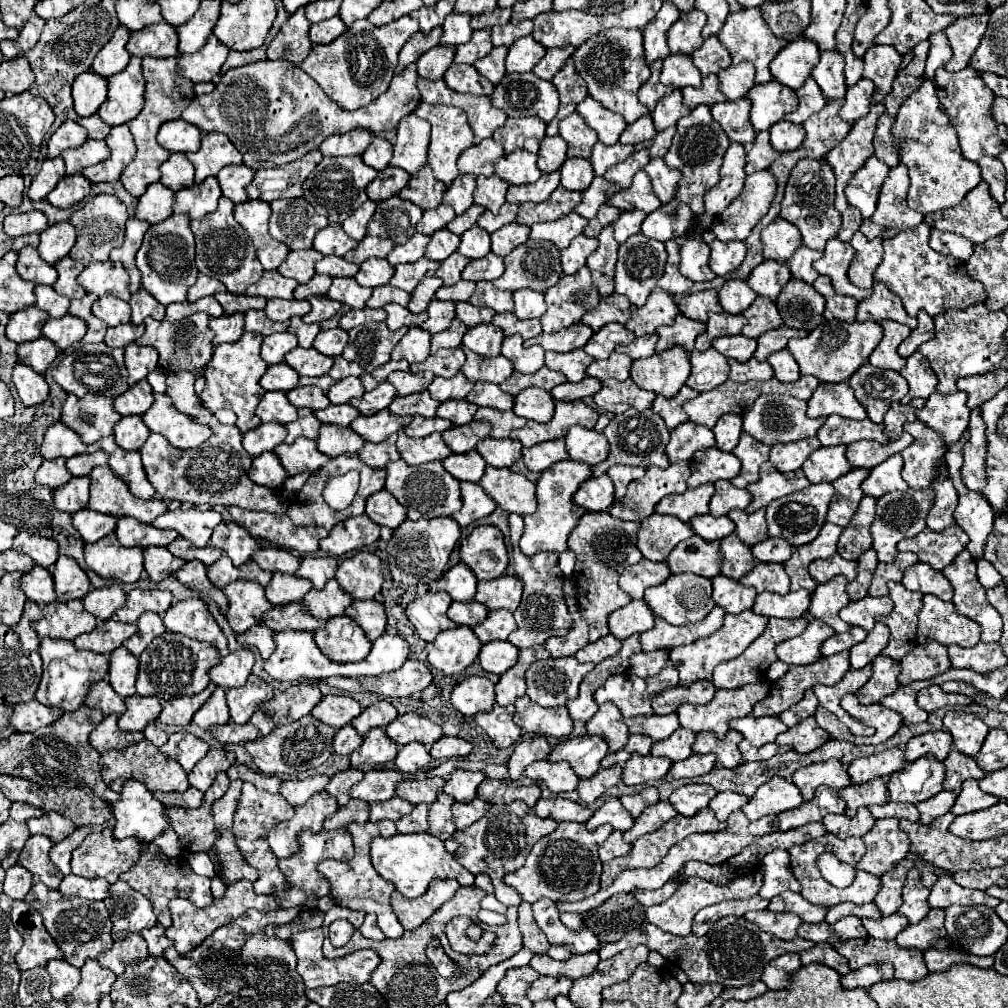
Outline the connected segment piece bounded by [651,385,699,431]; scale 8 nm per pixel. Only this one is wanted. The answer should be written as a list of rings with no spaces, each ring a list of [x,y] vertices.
[[[685,385],[685,387],[681,387],[681,391],[679,391],[675,397],[671,397],[671,399],[667,399],[667,397],[663,397],[663,395],[657,395],[657,399],[655,399],[655,403],[653,403],[651,409],[653,409],[655,413],[659,413],[659,415],[663,417],[663,421],[665,421],[667,429],[673,431],[677,425],[689,421],[687,413],[683,411],[683,403],[689,401],[689,399],[695,399],[697,395],[699,395],[697,391],[691,391],[691,387]]]

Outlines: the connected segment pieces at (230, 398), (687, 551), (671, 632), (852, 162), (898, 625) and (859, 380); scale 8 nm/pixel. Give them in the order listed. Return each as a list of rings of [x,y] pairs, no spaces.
[[[245,333],[237,343],[219,345],[213,353],[213,361],[205,371],[205,391],[201,393],[203,405],[213,413],[215,409],[231,409],[237,415],[237,427],[241,433],[247,433],[261,425],[255,409],[259,405],[261,395],[265,393],[259,385],[261,375],[267,371],[267,363],[259,357],[259,349],[263,343],[261,333]]]
[[[693,535],[691,539],[685,539],[671,551],[671,555],[667,557],[667,565],[675,575],[691,571],[695,575],[713,579],[721,573],[723,565],[719,541],[707,543],[701,537]]]
[[[715,607],[701,623],[691,623],[683,627],[675,627],[667,623],[663,617],[655,619],[655,627],[651,631],[645,631],[639,635],[643,651],[655,651],[655,649],[673,649],[681,645],[695,643],[703,637],[711,637],[715,631],[719,631],[723,623],[725,611],[721,607]]]
[[[871,105],[871,111],[867,117],[853,123],[849,135],[827,153],[825,161],[831,165],[835,179],[837,179],[837,197],[835,197],[835,209],[843,213],[849,203],[845,197],[845,185],[851,179],[851,175],[873,155],[873,133],[877,127],[877,119],[883,113],[883,105]]]
[[[895,581],[887,583],[887,587],[895,607],[889,615],[879,619],[891,631],[889,645],[881,653],[895,661],[901,661],[917,645],[917,613],[923,607],[923,595],[917,591],[909,591]]]
[[[865,363],[855,371],[849,379],[849,387],[873,423],[883,423],[889,405],[901,401],[909,391],[907,381],[897,371],[877,369],[871,363]]]

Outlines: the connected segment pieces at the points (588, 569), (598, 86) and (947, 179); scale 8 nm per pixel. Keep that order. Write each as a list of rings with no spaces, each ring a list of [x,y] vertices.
[[[599,511],[599,513],[585,513],[569,535],[567,545],[577,555],[573,579],[575,579],[577,591],[579,591],[579,595],[577,595],[579,617],[589,621],[589,625],[591,625],[589,641],[597,641],[597,639],[605,637],[609,633],[607,617],[615,609],[619,609],[631,601],[631,597],[619,587],[617,581],[619,581],[619,575],[629,565],[639,563],[643,557],[641,551],[637,549],[637,531],[639,531],[639,523],[613,519],[611,515],[607,515],[607,511]]]
[[[607,29],[601,35],[577,47],[573,59],[577,73],[587,83],[589,95],[603,107],[623,115],[627,123],[635,123],[639,117],[649,115],[649,109],[643,107],[637,99],[639,87],[651,77],[649,65],[645,61],[641,29]]]
[[[925,81],[899,109],[893,123],[893,133],[901,133],[907,141],[901,145],[901,161],[909,169],[909,193],[907,205],[919,213],[935,213],[961,203],[961,199],[979,185],[979,165],[963,159],[957,143],[957,131],[941,109],[935,85]]]

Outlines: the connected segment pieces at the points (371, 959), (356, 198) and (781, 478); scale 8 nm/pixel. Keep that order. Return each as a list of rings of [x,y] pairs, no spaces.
[[[322,928],[309,929],[303,933],[295,933],[291,947],[295,949],[297,955],[297,973],[303,977],[305,987],[325,987],[325,985],[337,985],[341,981],[349,983],[367,983],[371,979],[373,969],[381,963],[377,951],[373,949],[361,949],[361,951],[353,951],[345,957],[339,959],[327,959],[323,957],[322,942],[324,940],[324,933]]]
[[[359,155],[355,157],[323,157],[321,163],[311,171],[303,183],[303,197],[315,207],[315,211],[329,219],[329,223],[343,223],[357,207],[367,201],[365,187],[377,177],[377,171],[363,163]]]
[[[767,461],[761,467],[761,479],[757,483],[747,485],[747,491],[753,495],[753,501],[751,501],[751,505],[747,505],[745,511],[755,513],[757,509],[769,505],[773,499],[779,499],[779,497],[785,497],[799,489],[805,489],[807,485],[809,485],[809,481],[801,469],[781,473]]]

